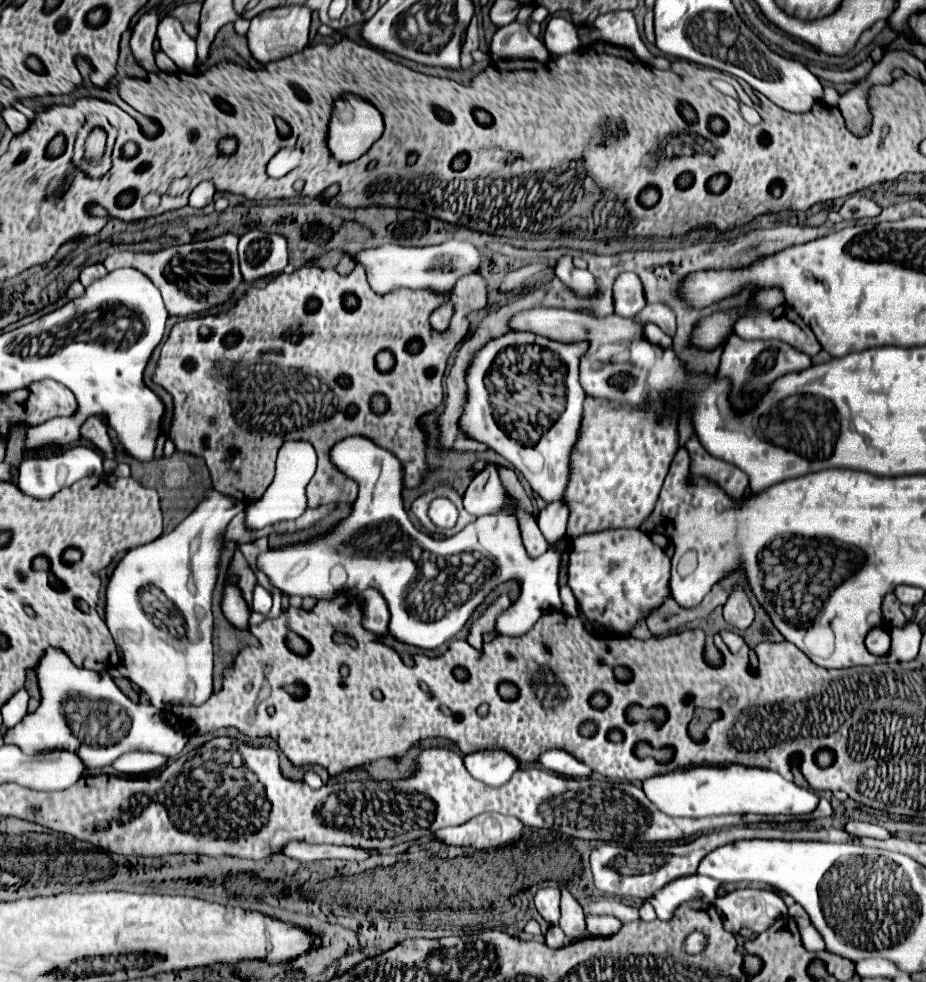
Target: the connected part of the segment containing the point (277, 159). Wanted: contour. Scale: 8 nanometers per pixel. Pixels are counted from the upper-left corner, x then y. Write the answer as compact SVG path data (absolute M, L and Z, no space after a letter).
M285 148L271 158L267 166L267 174L271 178L281 178L287 172L291 172L301 162L301 158L303 158L303 152L299 148Z

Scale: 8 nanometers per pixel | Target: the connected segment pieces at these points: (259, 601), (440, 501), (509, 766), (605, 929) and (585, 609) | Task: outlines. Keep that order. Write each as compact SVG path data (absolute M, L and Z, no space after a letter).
M255 586L255 596L253 596L251 610L259 612L259 614L269 614L269 610L271 610L271 594L263 586Z
M437 498L431 502L429 516L435 524L455 524L457 508L447 498Z
M477 750L463 756L467 772L491 788L499 788L519 770L519 760L507 750Z
M589 916L587 930L595 936L613 936L621 928L621 922L613 916Z
M615 528L593 534L583 534L569 544L569 588L573 590L583 616L593 624L597 636L625 636L637 620L647 616L653 608L669 596L669 568L667 554L651 542L643 530Z

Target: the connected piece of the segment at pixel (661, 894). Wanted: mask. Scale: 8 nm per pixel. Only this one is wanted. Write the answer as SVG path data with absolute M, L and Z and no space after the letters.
M695 874L695 876L673 880L671 884L663 886L647 901L654 907L660 920L669 920L681 902L695 900L695 898L701 898L703 902L713 902L717 896L717 888L719 888L717 880Z

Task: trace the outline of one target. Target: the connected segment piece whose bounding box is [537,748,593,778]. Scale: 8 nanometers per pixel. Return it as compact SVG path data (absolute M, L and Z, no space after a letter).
M555 748L547 750L545 754L539 754L537 762L543 768L553 770L553 772L563 776L569 776L569 778L587 778L593 772L591 768L587 768L587 764L581 764L579 758L571 756L565 750L555 750Z

